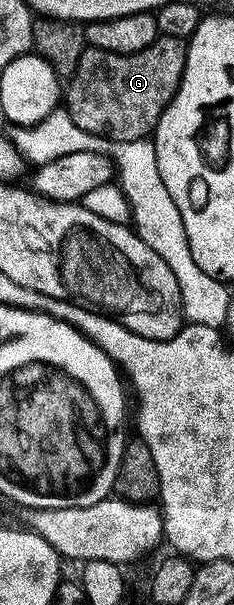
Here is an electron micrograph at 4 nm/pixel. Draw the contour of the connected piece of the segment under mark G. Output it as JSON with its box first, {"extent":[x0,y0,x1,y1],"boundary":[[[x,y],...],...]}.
{"extent":[65,36,187,142],"boundary":[[[160,36],[145,52],[129,57],[87,49],[65,94],[65,110],[77,128],[111,142],[150,139],[183,83],[187,48],[182,38]]]}

